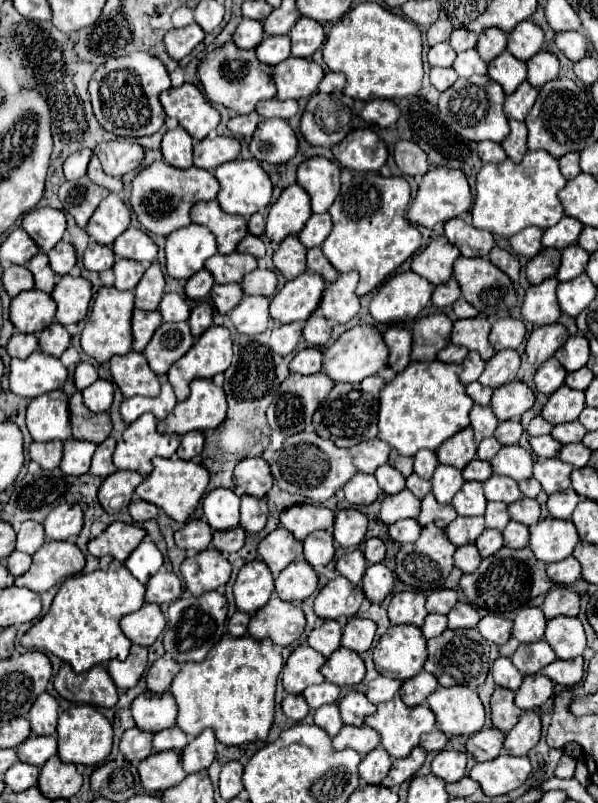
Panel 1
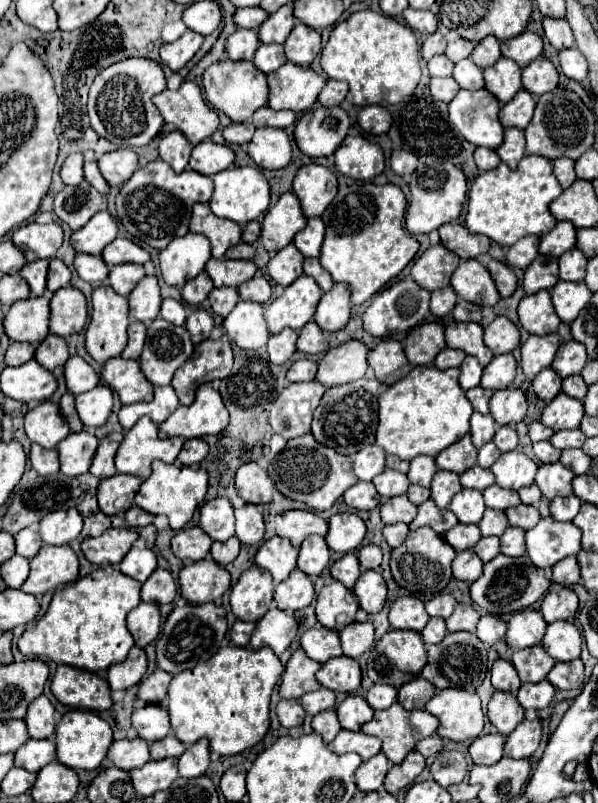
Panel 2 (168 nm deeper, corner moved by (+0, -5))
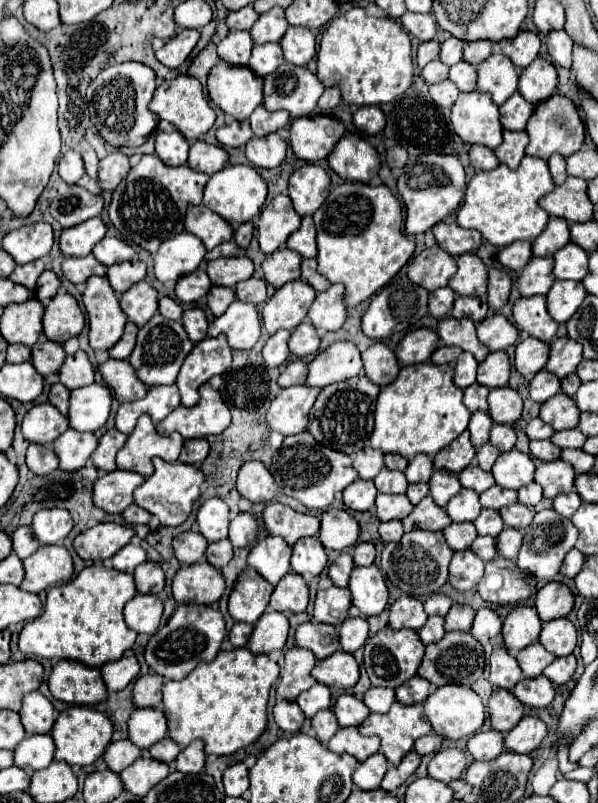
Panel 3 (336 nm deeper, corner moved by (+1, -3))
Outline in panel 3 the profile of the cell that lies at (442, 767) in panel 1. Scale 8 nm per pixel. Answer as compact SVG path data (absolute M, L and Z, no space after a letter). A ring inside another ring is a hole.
M443 749L429 763L429 775L437 781L449 783L459 779L465 769L465 755L459 749Z

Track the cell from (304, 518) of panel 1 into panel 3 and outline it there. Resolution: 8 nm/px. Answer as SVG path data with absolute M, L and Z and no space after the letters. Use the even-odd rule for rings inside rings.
M269 503L263 511L265 527L271 535L283 537L289 545L295 545L301 537L317 535L319 531L319 519L313 515L297 513L287 505L281 503Z

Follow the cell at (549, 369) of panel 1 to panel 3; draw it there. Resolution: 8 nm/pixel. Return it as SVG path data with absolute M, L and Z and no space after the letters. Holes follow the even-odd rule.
M541 369L529 383L531 399L537 403L545 403L549 397L561 391L561 381L553 373L547 373L547 369Z

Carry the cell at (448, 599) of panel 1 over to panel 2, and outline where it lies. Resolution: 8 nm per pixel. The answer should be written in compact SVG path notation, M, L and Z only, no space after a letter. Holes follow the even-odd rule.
M436 595L432 597L428 603L426 603L426 611L430 617L442 617L442 619L448 619L454 611L454 605L456 605L456 599L454 595Z

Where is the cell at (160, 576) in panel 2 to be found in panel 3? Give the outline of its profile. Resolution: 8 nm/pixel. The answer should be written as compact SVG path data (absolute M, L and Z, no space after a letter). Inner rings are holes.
M153 561L139 565L139 569L135 569L135 585L137 585L137 591L143 595L149 595L149 593L159 595L165 587L165 573L161 565Z

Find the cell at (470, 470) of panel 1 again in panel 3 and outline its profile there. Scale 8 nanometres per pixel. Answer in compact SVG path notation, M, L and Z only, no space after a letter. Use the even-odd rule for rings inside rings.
M477 465L465 467L465 469L459 473L459 481L461 481L463 487L473 489L473 491L477 491L477 493L483 493L485 489L489 489L489 487L495 485L493 475L491 475L489 471L479 469Z

